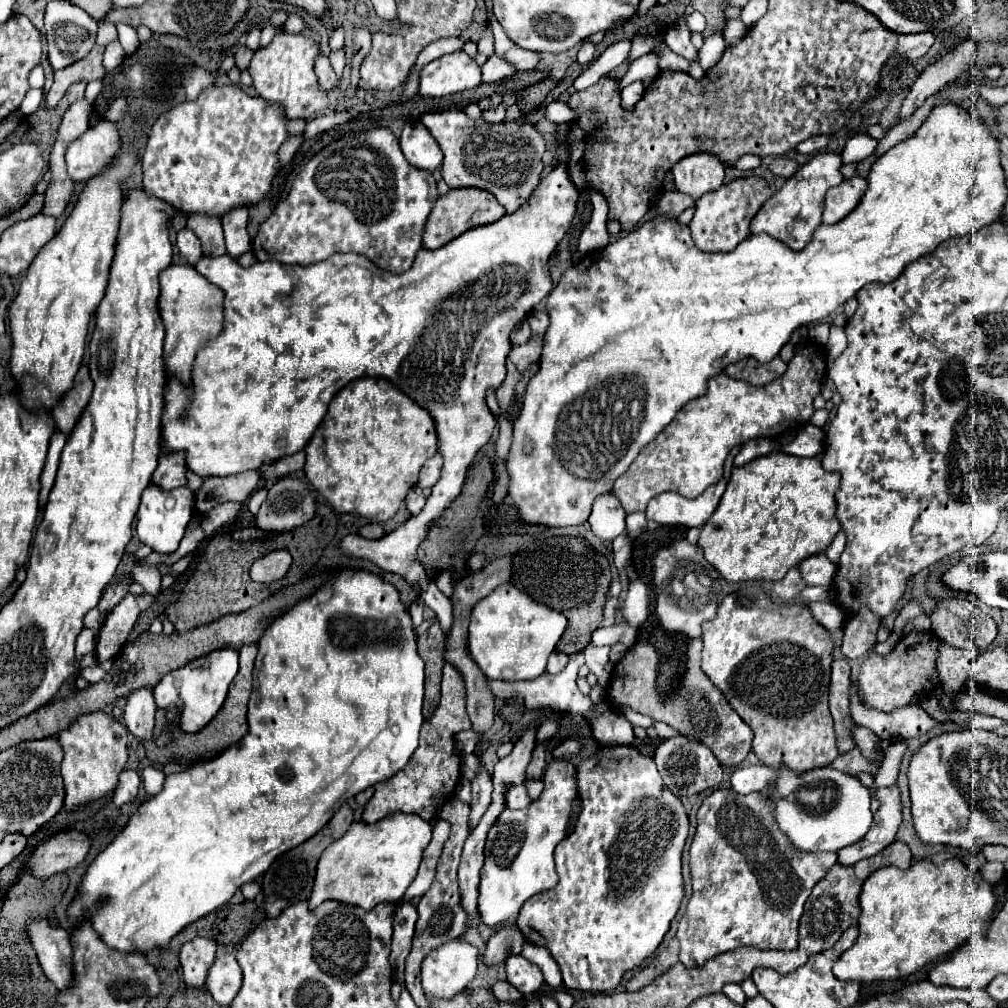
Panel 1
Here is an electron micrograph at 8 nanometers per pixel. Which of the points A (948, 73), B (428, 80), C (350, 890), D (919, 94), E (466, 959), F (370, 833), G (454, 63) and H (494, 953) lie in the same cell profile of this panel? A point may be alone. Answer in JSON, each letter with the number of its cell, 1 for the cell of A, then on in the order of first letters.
{"A":1,"B":2,"C":3,"D":1,"E":4,"F":3,"G":2,"H":5}

